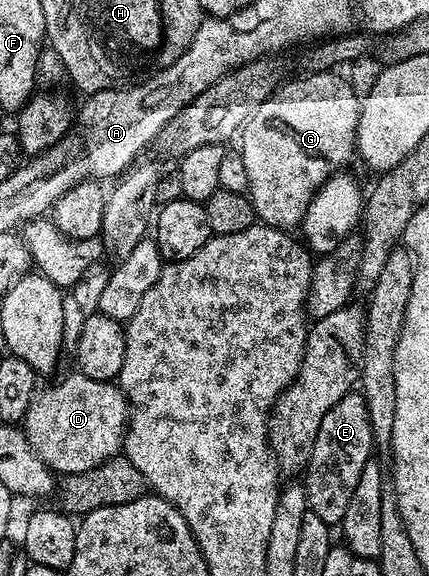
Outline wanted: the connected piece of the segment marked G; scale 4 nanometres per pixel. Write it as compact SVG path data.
M334 71L300 75L300 80L288 79L270 100L261 102L248 118L241 133L241 151L245 170L249 174L247 192L255 215L272 228L291 230L302 221L309 202L315 197L321 185L336 170L343 170L347 163L356 159L355 139L359 121L361 98L351 89L351 83Z

